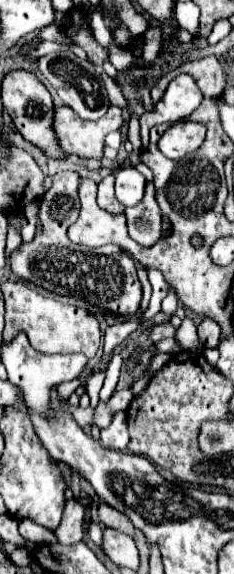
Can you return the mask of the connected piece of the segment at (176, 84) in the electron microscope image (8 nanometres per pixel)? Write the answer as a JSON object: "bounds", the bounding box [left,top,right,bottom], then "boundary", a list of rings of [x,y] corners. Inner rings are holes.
{"bounds":[140,74,202,146],"boundary":[[[180,74],[176,76],[164,98],[154,106],[154,112],[144,112],[140,118],[140,126],[142,126],[142,146],[148,146],[148,132],[152,126],[156,124],[164,124],[164,122],[180,122],[186,120],[202,102],[202,92],[196,86],[194,78],[188,74]]]}

